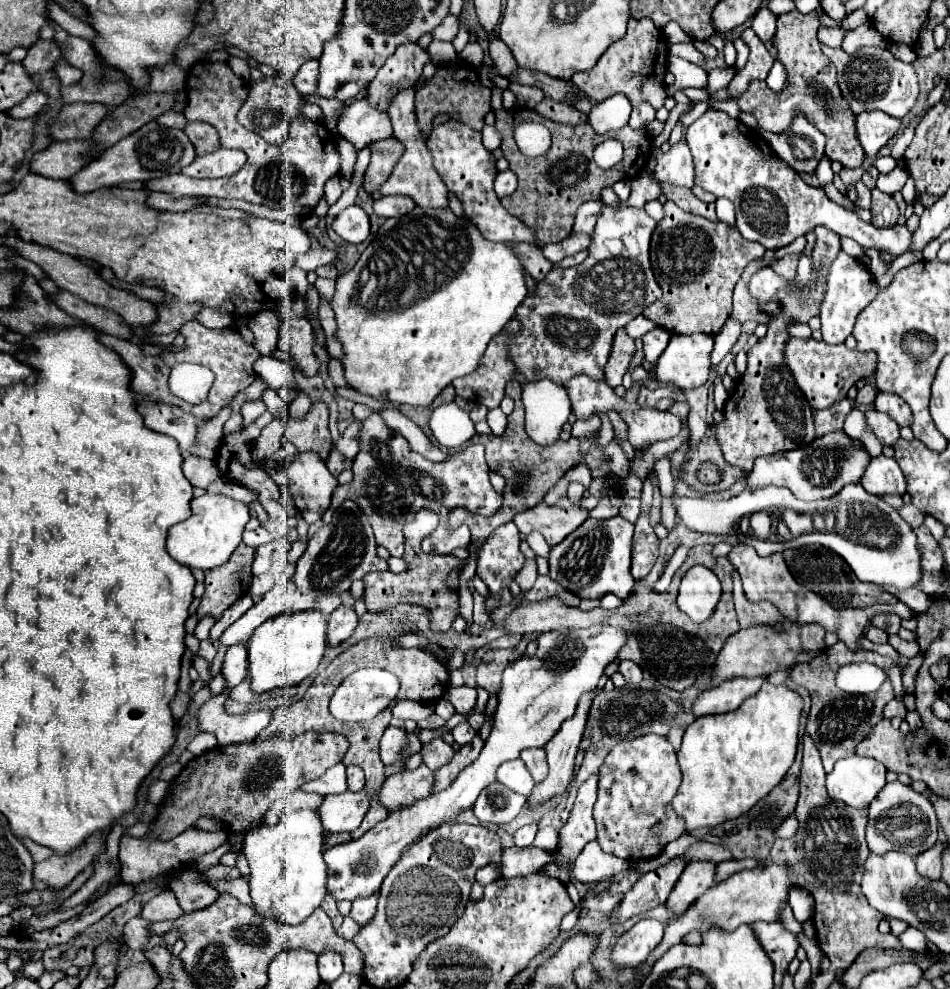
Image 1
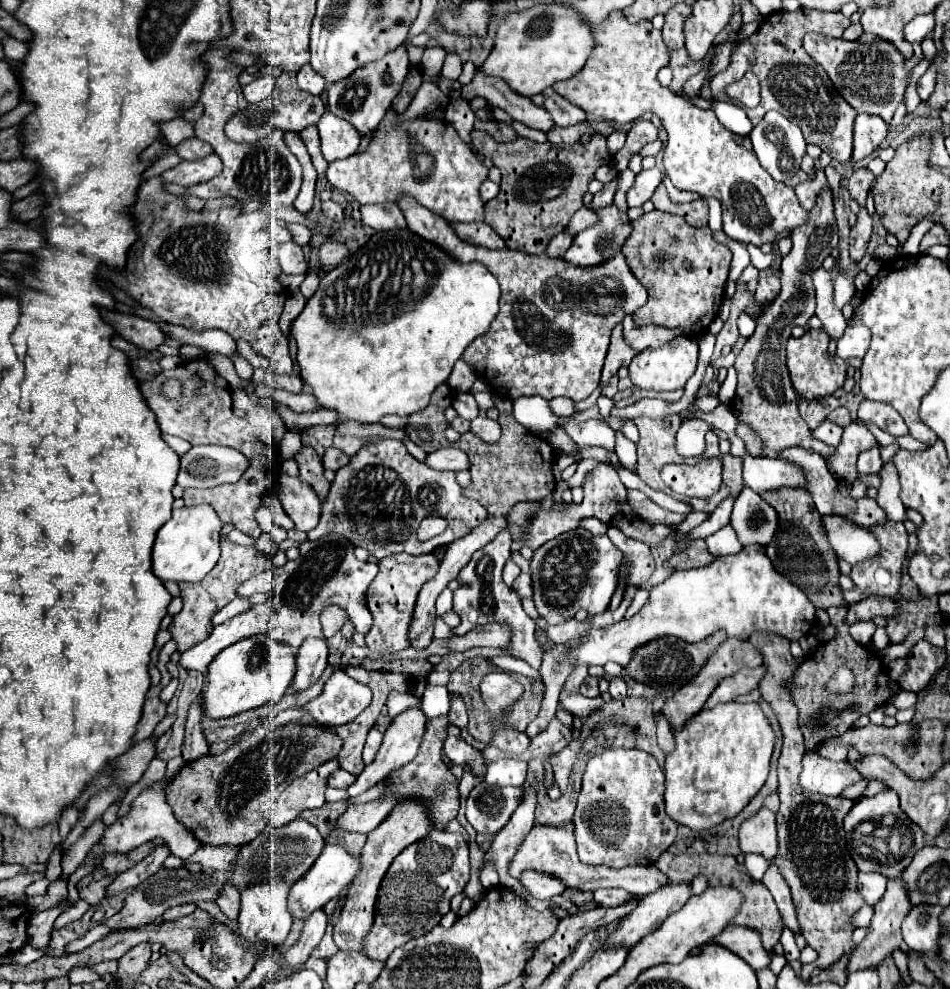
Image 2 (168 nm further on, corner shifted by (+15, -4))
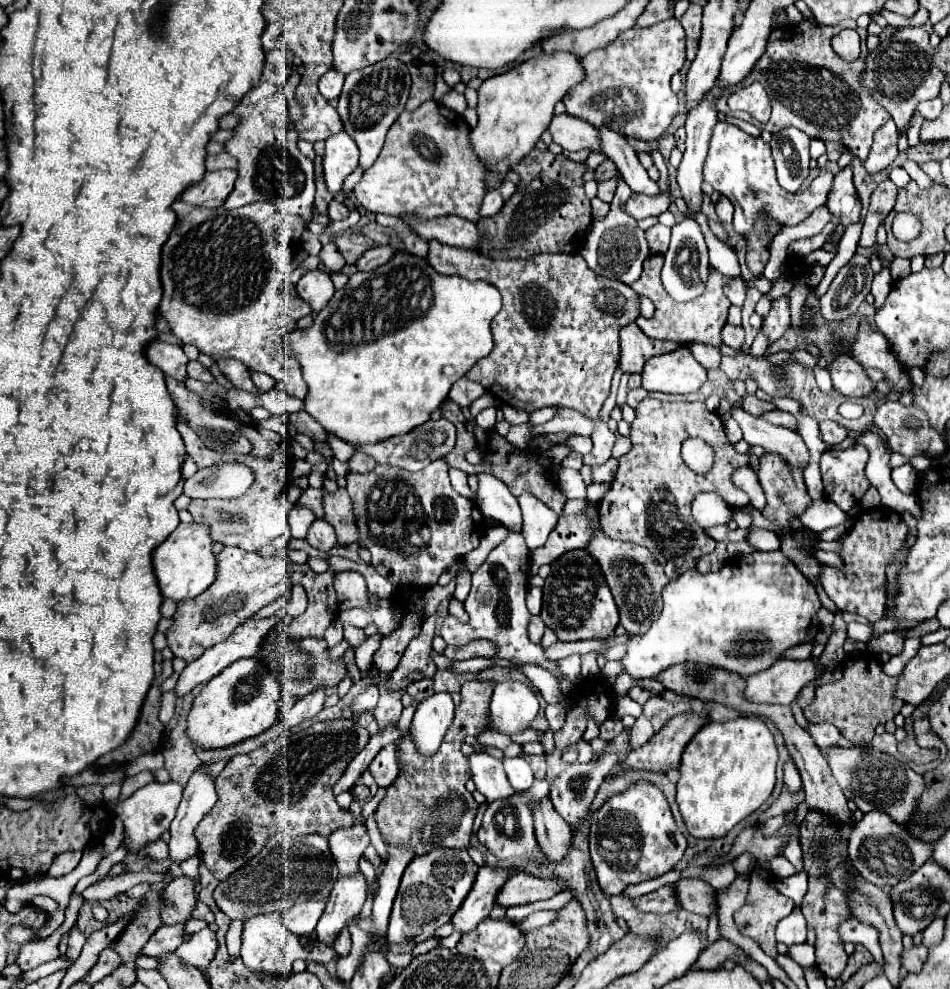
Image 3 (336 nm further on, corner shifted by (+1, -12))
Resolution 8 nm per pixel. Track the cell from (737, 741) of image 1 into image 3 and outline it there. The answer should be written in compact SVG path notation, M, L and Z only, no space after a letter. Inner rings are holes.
M759 717L707 723L685 747L679 767L677 803L689 835L725 837L739 821L757 811L773 793L777 759L775 739Z

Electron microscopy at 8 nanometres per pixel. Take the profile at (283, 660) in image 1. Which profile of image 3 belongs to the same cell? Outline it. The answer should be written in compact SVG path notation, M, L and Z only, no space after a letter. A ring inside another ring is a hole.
M261 657L239 659L215 679L211 679L197 695L189 711L187 735L203 749L229 747L247 737L255 737L277 721L281 697L283 683Z

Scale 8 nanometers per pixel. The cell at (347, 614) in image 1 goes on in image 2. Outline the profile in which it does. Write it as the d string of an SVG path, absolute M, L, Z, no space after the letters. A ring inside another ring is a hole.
M305 639L297 653L297 671L289 691L301 693L311 687L327 667L327 641L325 639Z

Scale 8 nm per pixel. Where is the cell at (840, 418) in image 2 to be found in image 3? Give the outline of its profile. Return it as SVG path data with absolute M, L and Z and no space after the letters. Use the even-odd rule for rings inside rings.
M833 421L819 423L819 429L821 429L821 435L823 435L823 441L829 443L829 445L841 445L849 435L847 427L843 427L839 423L833 423Z

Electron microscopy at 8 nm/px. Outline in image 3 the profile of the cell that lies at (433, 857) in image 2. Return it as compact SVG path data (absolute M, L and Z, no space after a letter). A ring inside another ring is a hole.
M437 849L413 859L403 873L401 887L393 903L393 913L391 913L389 931L387 931L389 951L391 953L411 953L417 945L435 937L435 931L443 927L455 915L459 905L465 901L475 881L477 869L479 867L473 861L465 861L465 863L463 861L459 863L441 861L437 859Z

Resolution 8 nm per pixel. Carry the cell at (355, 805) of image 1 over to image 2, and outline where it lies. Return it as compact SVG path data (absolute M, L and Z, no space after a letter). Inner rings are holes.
M419 703L417 707L409 707L409 709L405 709L403 713L399 713L399 715L391 721L391 725L387 727L387 731L385 731L383 745L381 745L381 749L379 749L379 753L377 753L377 759L375 759L371 765L367 765L367 767L363 769L363 773L357 777L357 781L347 789L348 797L361 795L361 793L367 791L367 789L371 789L377 781L381 781L383 777L387 777L393 769L399 769L399 767L407 765L409 761L413 761L413 759L417 757L421 739L423 739L423 735L425 735L425 725L427 725L427 721L429 721L429 719L425 717L425 713L423 713L423 709L421 709L421 703Z

